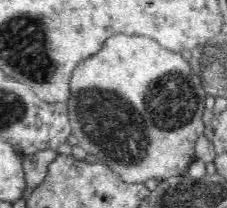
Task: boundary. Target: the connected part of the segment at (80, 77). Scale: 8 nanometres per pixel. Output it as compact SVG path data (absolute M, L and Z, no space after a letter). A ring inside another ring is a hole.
M116 34L110 39L104 41L103 47L95 52L94 55L87 56L74 69L70 75L69 86L71 87L71 94L67 101L68 115L71 123L71 128L74 137L78 140L78 144L88 154L96 157L96 161L109 165L118 172L118 175L129 184L144 184L148 179L163 180L172 177L172 175L179 175L182 170L195 159L194 145L196 138L203 134L204 121L202 114L206 109L204 108L204 100L207 95L203 84L201 83L201 76L196 71L195 66L186 61L180 53L176 53L166 48L162 48L154 39L143 36L128 36L125 34Z

